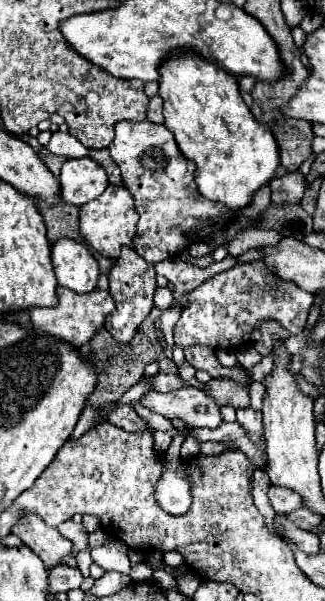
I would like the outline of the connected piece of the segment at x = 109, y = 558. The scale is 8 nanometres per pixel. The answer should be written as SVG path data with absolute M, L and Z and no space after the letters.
M109 544L101 548L91 548L91 558L95 564L103 566L105 570L117 570L123 574L129 575L131 564L127 558L127 548L121 544Z

